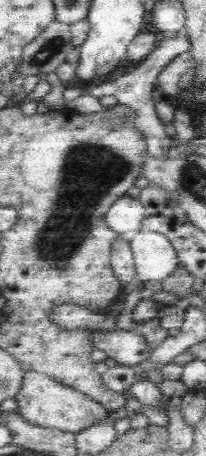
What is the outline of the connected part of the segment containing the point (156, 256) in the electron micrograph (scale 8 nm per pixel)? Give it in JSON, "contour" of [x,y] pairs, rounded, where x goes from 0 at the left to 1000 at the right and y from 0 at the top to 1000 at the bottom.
{"contour":[[[675,504],[631,531],[665,607],[786,618],[874,583],[854,546],[777,509]]]}

